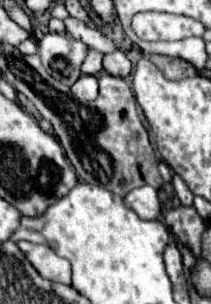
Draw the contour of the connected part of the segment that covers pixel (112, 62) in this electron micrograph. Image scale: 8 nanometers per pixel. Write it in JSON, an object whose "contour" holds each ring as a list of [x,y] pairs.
{"contour":[[[113,52],[113,54],[105,54],[103,58],[103,68],[111,74],[111,76],[119,76],[119,78],[127,78],[133,70],[133,64],[129,62],[129,58],[123,52]]]}

